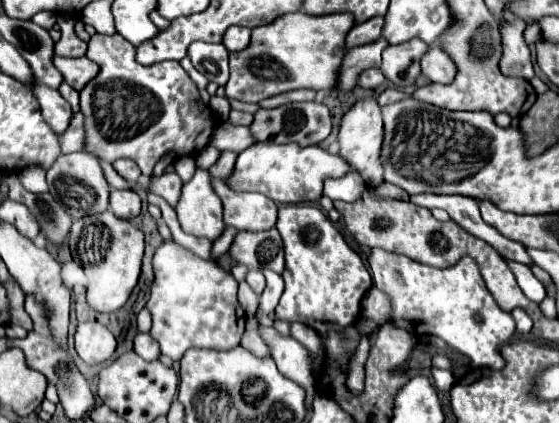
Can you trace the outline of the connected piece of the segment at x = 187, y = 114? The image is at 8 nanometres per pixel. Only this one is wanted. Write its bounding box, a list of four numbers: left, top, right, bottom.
[79,34,217,176]

